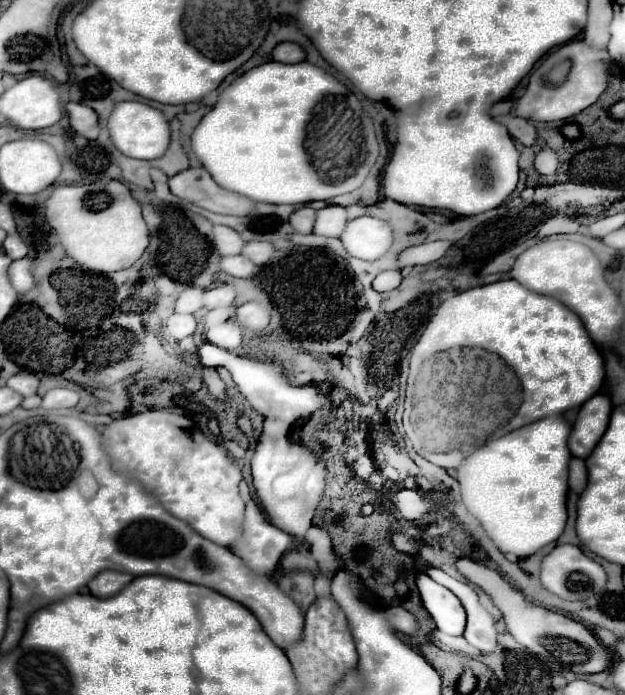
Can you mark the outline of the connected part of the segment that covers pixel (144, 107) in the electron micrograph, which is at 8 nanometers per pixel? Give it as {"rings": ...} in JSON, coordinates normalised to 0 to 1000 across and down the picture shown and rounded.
{"rings":[[[190,147],[190,153],[184,153],[184,158],[178,161],[174,193],[178,193],[181,207],[200,224],[222,227],[222,230],[258,227],[274,207],[274,181],[267,176],[264,164],[229,147]]]}

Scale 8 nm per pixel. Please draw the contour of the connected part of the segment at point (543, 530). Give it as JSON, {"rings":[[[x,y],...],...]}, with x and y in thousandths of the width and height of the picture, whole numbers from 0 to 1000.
{"rings":[[[901,599],[869,601],[802,630],[782,633],[731,673],[741,725],[770,751],[779,771],[805,797],[827,797],[830,803],[843,803],[869,786],[891,780],[891,774],[901,768],[907,751],[907,691],[914,662],[914,650],[907,645],[910,624],[914,610]]]}

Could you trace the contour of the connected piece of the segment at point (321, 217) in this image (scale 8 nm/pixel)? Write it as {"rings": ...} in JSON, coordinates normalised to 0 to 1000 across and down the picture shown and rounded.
{"rings":[[[520,296],[520,299],[507,302],[507,319],[504,319],[501,337],[542,342],[549,337],[555,319],[558,319],[558,311],[549,296]]]}

